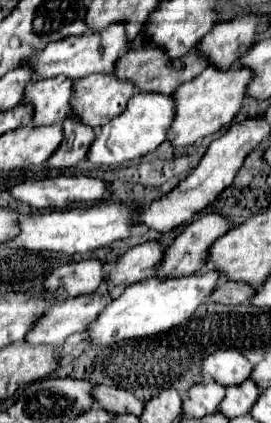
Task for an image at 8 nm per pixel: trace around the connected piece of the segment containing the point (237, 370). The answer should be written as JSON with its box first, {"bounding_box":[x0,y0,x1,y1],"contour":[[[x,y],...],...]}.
{"bounding_box":[203,349,253,385],"contour":[[[219,349],[203,361],[203,375],[213,377],[221,385],[239,385],[251,379],[253,363],[239,351]]]}

